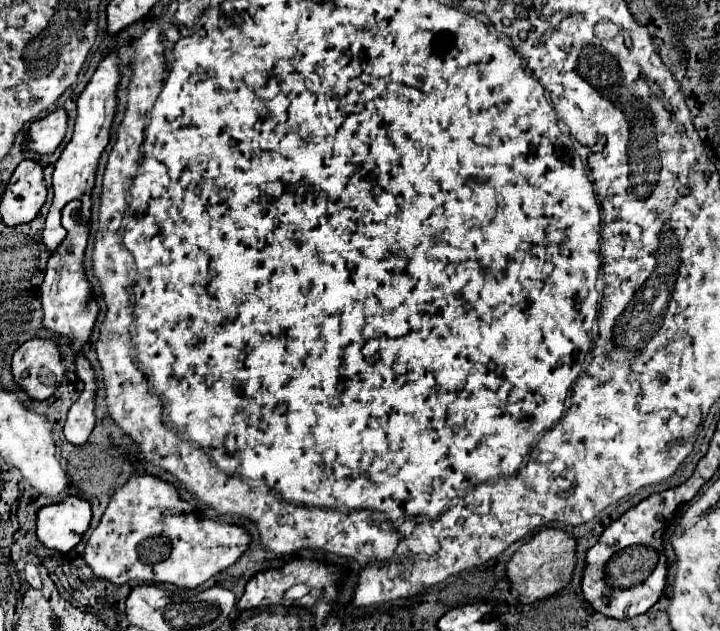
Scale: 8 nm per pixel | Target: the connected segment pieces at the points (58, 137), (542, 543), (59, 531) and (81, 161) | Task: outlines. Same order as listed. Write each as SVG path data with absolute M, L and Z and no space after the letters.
M57 107L47 117L37 119L31 125L31 129L27 133L29 137L25 139L25 147L31 147L39 155L49 155L63 141L65 129L67 129L67 113L63 107Z
M549 527L541 529L531 541L523 543L507 563L507 577L513 589L517 589L517 593L525 599L525 603L533 603L537 599L543 599L561 591L571 583L571 575L577 563L575 549L577 549L575 535L563 529L549 529Z
M69 495L59 503L51 503L37 513L37 537L39 541L61 553L71 551L91 523L91 505L83 497Z
M113 53L109 57L105 57L95 75L91 77L91 81L87 83L87 87L83 89L83 93L77 99L77 121L75 121L75 131L73 131L73 139L67 143L67 147L63 149L59 161L55 163L55 173L53 173L53 191L55 191L55 199L51 205L51 211L47 215L45 221L45 231L43 231L43 245L49 251L55 251L57 245L65 239L67 231L61 227L61 209L73 201L73 199L81 199L83 201L83 209L81 215L83 219L87 219L91 215L91 191L95 187L95 171L101 159L101 153L105 151L109 137L111 137L111 125L113 125L113 117L117 111L117 87L121 81L121 71L119 71L119 57Z

